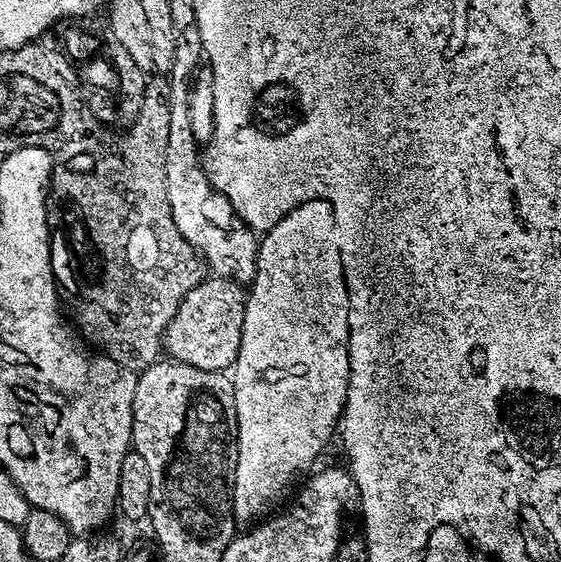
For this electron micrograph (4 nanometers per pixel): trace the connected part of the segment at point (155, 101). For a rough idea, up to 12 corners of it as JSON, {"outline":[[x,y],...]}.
{"outline":[[170,82],[60,162],[52,273],[93,349],[161,359],[204,261],[170,214]]}

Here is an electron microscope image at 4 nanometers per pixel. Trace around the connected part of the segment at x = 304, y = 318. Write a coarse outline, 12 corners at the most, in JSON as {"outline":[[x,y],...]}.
{"outline":[[336,211],[263,233],[231,369],[237,521],[346,412]]}

